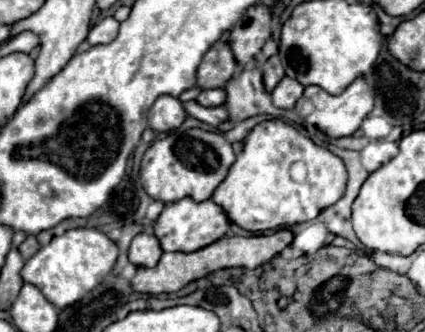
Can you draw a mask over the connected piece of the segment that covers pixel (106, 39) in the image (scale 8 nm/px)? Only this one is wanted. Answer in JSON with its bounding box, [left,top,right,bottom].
[88,17,120,45]

